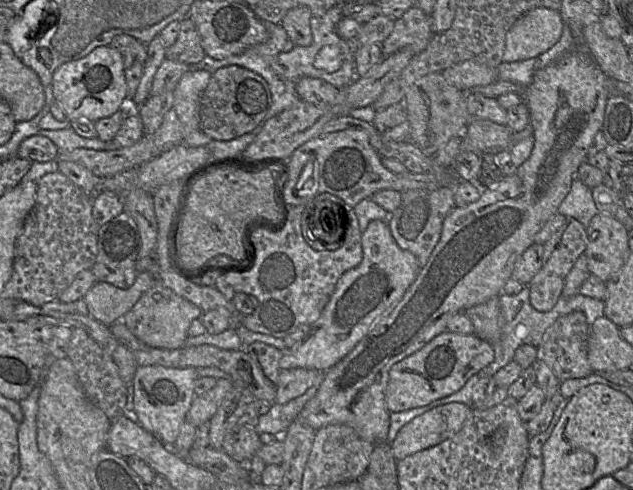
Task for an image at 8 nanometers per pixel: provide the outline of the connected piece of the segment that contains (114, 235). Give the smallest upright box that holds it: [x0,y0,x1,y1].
[91,210,141,289]

